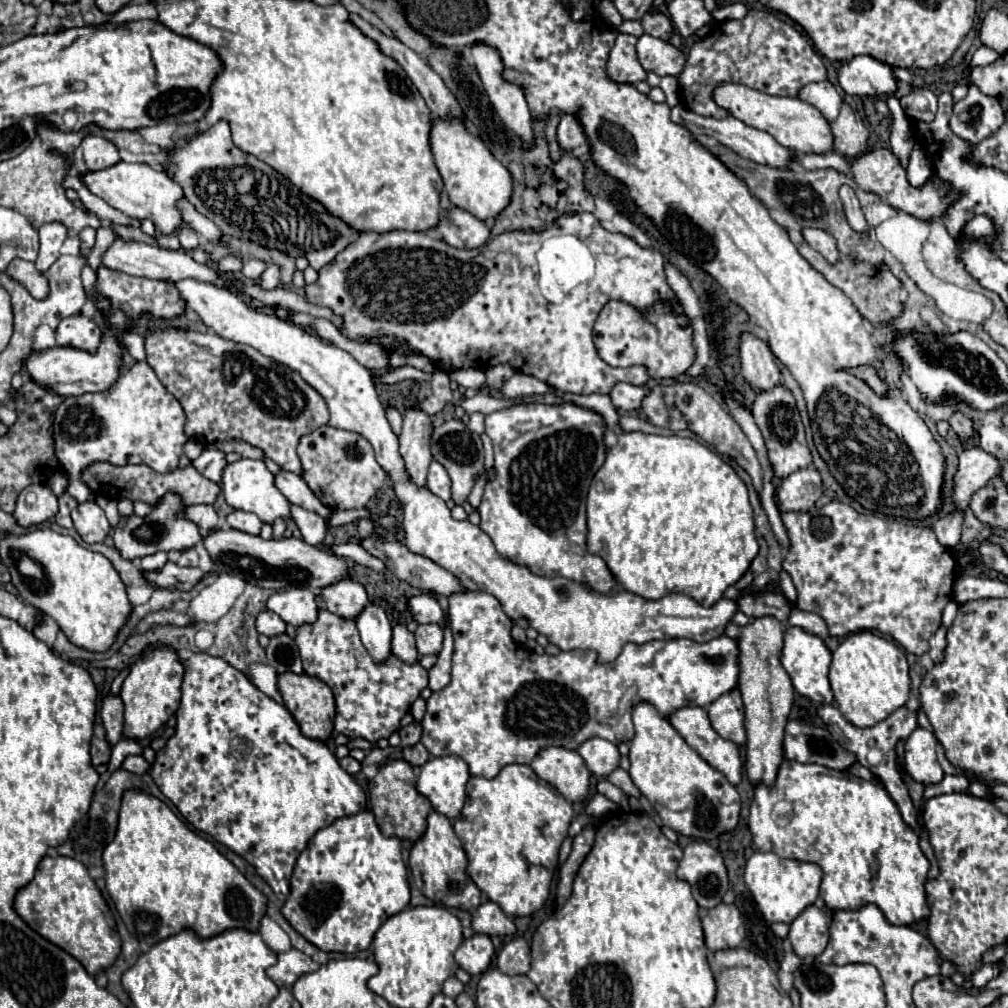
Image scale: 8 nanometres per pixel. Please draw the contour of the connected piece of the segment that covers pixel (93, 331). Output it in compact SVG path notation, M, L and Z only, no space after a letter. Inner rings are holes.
M70 316L58 324L56 342L58 346L70 346L94 354L102 342L102 330L88 316Z

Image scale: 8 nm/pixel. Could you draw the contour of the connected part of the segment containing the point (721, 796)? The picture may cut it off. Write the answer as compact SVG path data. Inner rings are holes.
M640 702L634 706L632 722L634 722L634 738L630 740L628 772L636 788L656 808L658 816L662 818L662 824L676 830L678 834L692 836L698 840L714 840L722 832L736 828L738 816L740 816L740 796L736 788L726 780L726 776L716 768L712 768L704 758L700 758L700 754L686 744L686 740L672 728L672 724L650 702Z

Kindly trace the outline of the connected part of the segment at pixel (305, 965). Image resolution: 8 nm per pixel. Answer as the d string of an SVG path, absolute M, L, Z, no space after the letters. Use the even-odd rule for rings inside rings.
M292 948L292 950L288 950L288 952L278 954L278 962L276 962L274 966L270 966L270 968L266 970L266 974L268 974L268 978L274 980L274 984L276 984L278 988L288 988L288 990L290 990L290 988L294 986L294 982L296 982L302 974L310 972L310 968L312 968L310 956L306 956L304 952Z

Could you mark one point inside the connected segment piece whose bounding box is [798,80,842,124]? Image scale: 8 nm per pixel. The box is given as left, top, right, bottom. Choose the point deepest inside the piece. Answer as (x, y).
(823, 95)

